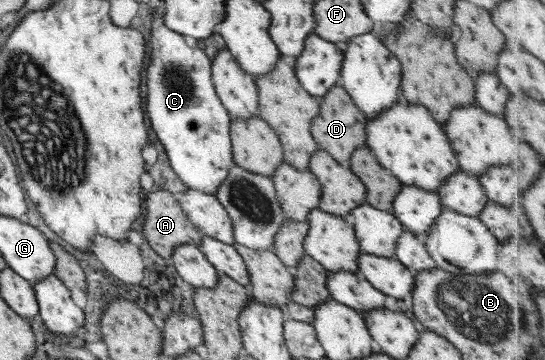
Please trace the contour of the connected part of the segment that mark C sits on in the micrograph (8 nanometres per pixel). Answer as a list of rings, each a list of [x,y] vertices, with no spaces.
[[[162,17],[154,18],[151,23],[152,33],[145,37],[146,58],[150,62],[144,67],[146,90],[146,115],[150,125],[164,148],[170,169],[179,180],[190,189],[213,195],[221,181],[224,181],[228,169],[234,164],[230,152],[229,122],[230,117],[218,99],[211,79],[211,63],[206,54],[198,47],[189,47],[178,33],[172,33],[162,23]]]

